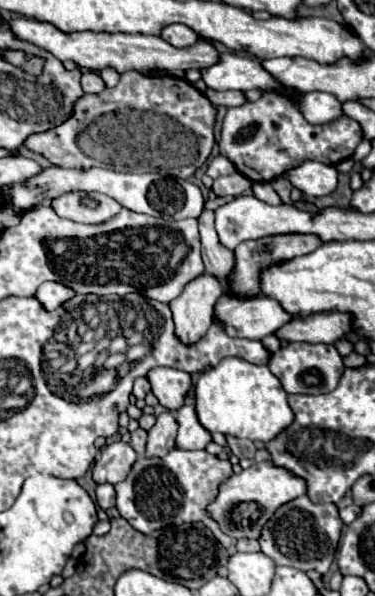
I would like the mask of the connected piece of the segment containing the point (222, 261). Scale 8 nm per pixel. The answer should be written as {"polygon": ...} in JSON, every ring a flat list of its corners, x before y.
{"polygon":[[204,210,198,218,200,224,200,238,202,238,202,260,208,274,214,274,222,288,230,282,230,270,234,270,234,252,226,250,218,242,218,234,214,230,214,212]]}

